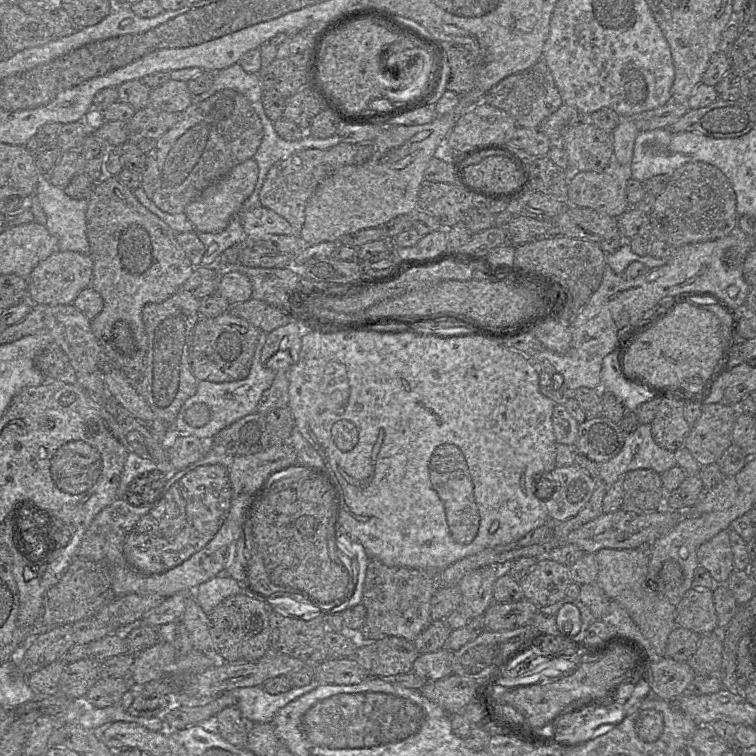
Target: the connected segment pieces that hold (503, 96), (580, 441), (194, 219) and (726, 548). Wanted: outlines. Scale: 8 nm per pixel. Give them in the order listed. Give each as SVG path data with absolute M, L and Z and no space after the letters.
M543 59L530 68L509 75L493 86L482 98L487 103L510 114L518 127L538 128L542 121L557 111L563 100L556 87L554 78Z
M598 415L579 423L576 451L597 464L606 462L619 453L625 434L606 417Z
M254 158L245 160L232 168L224 177L210 185L185 208L186 217L194 225L195 230L204 233L220 233L226 229L231 218L238 214L244 202L253 193L259 168Z
M728 530L704 542L697 550L697 558L716 584L725 584L735 570Z

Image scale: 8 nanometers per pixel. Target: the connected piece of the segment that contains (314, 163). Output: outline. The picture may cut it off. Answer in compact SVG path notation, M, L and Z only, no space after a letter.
M373 140L356 144L340 142L326 149L309 148L295 152L271 166L260 190L260 203L285 218L293 227L294 232L299 234L305 222L306 204L317 186L326 177L344 166L366 163L375 151L376 145Z

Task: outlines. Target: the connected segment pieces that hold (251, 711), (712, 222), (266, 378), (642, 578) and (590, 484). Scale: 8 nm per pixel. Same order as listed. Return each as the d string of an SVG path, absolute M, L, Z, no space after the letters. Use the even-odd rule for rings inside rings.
M312 679L311 682L306 686L293 687L289 691L280 694L270 694L266 692L262 686L236 688L231 690L230 693L237 699L236 707L240 709L244 717L249 721L254 723L271 723L274 716L281 708L286 706L291 701L297 699L298 697L317 688L319 685L327 684L320 684L317 680Z
M689 162L669 176L666 188L656 197L648 214L651 239L664 241L674 248L716 240L730 235L737 225L736 194L720 169L704 162Z
M259 329L259 338L252 366L247 378L238 381L215 383L198 381L196 393L182 405L172 430L177 435L192 435L202 441L210 441L217 433L237 420L258 412L258 404L262 393L273 383L275 371L266 367L261 361L261 352L268 333Z
M649 546L636 549L604 548L595 553L598 563L596 583L609 600L619 603L642 634L649 640L659 657L666 656L667 640L676 625L676 605L650 588L647 581Z
M572 464L556 466L552 471L543 473L540 482L546 493L550 486L553 492L543 500L549 521L564 521L575 516L589 501L596 487L596 479L585 470Z

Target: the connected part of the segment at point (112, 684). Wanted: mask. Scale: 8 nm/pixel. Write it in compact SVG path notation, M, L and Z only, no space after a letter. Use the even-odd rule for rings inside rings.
M100 678L86 693L85 698L95 708L106 708L119 704L123 695L132 688L126 678Z

